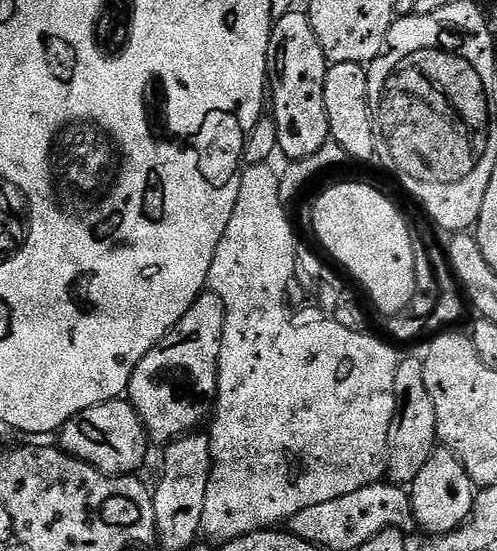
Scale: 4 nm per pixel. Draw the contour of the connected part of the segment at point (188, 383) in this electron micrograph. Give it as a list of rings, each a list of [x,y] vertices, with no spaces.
[[[201,293],[186,309],[182,321],[142,357],[138,369],[128,382],[126,398],[132,408],[138,413],[138,417],[144,423],[144,430],[148,432],[148,438],[153,444],[167,445],[184,435],[191,435],[197,430],[200,422],[207,420],[214,411],[216,397],[216,374],[220,368],[220,350],[222,349],[222,333],[224,332],[224,306],[216,295]]]

